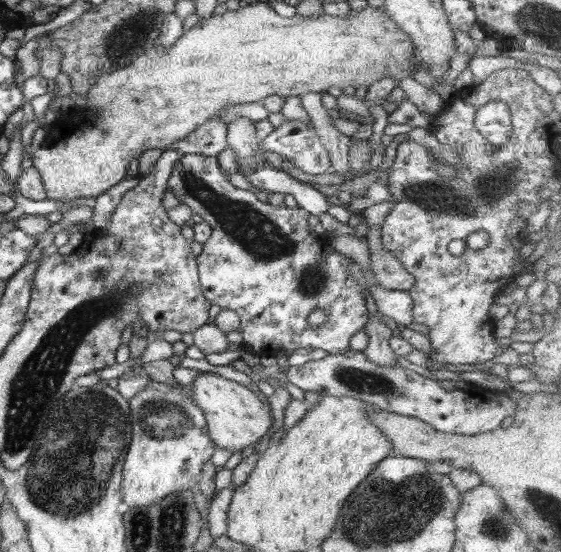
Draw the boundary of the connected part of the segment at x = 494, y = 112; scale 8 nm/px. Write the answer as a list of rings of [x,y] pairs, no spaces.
[[[500,101],[487,102],[475,114],[474,126],[488,144],[500,147],[513,136],[511,109]]]

